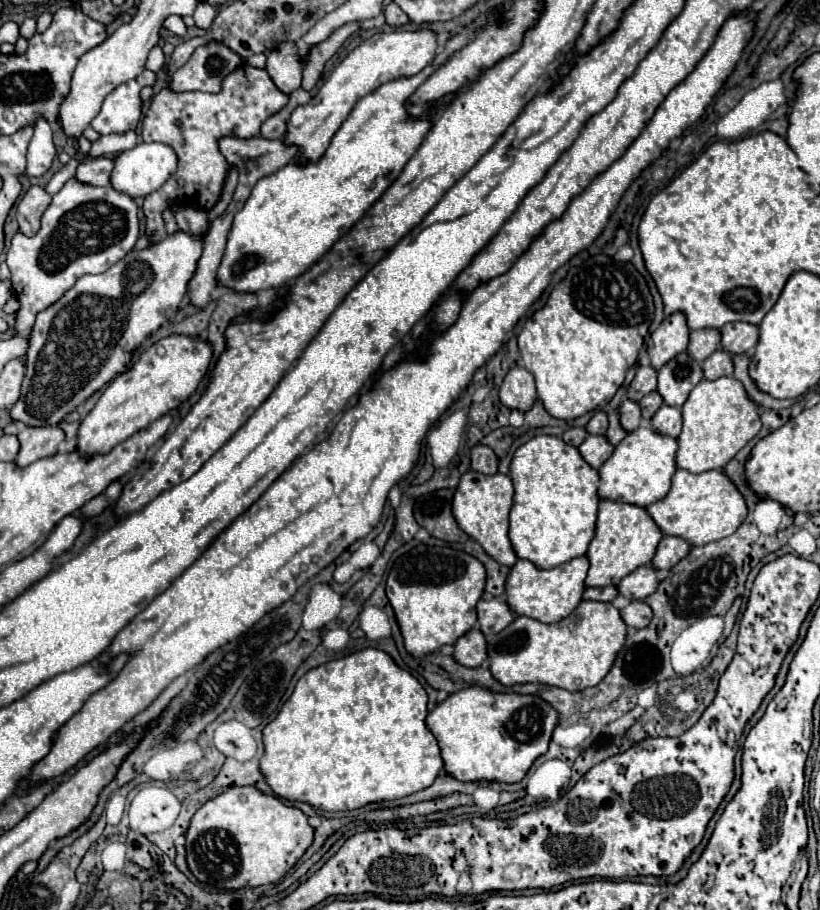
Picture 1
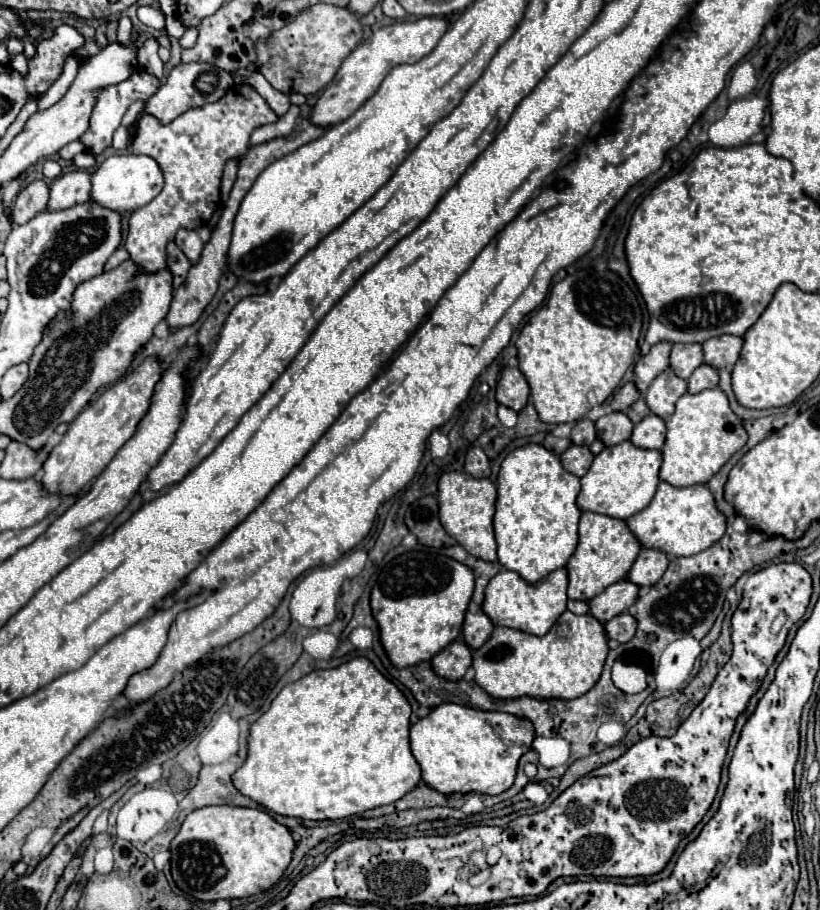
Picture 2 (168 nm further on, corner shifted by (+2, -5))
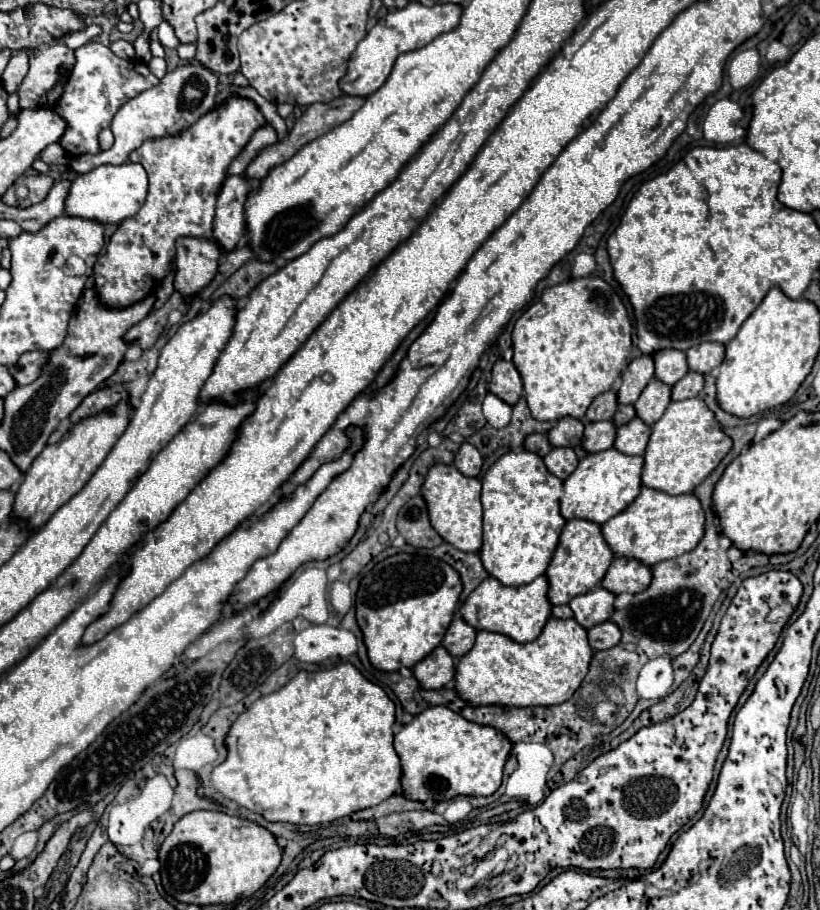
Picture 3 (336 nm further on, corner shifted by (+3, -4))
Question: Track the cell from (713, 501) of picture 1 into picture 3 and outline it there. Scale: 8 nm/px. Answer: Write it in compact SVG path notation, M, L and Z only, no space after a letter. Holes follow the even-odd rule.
M643 488L627 510L603 524L603 536L615 556L637 558L643 564L653 566L657 562L691 552L691 548L695 548L695 544L699 544L699 540L703 538L703 528L705 512L693 492L671 496L661 490Z

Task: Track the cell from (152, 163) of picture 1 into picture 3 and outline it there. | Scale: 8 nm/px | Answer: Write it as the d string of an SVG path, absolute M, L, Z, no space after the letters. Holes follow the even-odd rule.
M123 162L117 166L101 164L87 174L79 174L71 182L71 190L69 190L69 196L65 200L65 214L81 216L81 218L93 218L93 220L99 220L101 224L119 224L125 218L135 216L135 212L139 212L139 208L143 206L145 198L147 198L147 172L139 162Z

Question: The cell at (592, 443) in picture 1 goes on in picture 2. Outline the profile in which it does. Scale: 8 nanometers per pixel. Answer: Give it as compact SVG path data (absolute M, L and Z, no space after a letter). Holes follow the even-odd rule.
M570 445L562 455L560 455L560 463L562 467L576 475L576 477L582 477L586 471L588 471L588 465L592 463L592 453L588 447L578 447L578 445Z

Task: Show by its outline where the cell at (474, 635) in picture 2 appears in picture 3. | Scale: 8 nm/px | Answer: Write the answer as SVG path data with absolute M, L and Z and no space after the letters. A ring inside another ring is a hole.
M455 616L445 638L443 638L443 646L449 650L449 654L453 656L465 656L473 644L475 644L475 636L477 636L477 630L473 626L469 626L463 616Z

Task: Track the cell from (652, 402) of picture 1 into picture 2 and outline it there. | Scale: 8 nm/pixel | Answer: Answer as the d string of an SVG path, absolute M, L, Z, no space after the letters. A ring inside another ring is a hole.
M640 397L640 399L638 399L634 405L630 405L630 407L628 407L626 415L630 417L630 421L632 421L632 423L638 423L638 421L642 421L646 415L650 415L650 409L646 407L644 399Z

